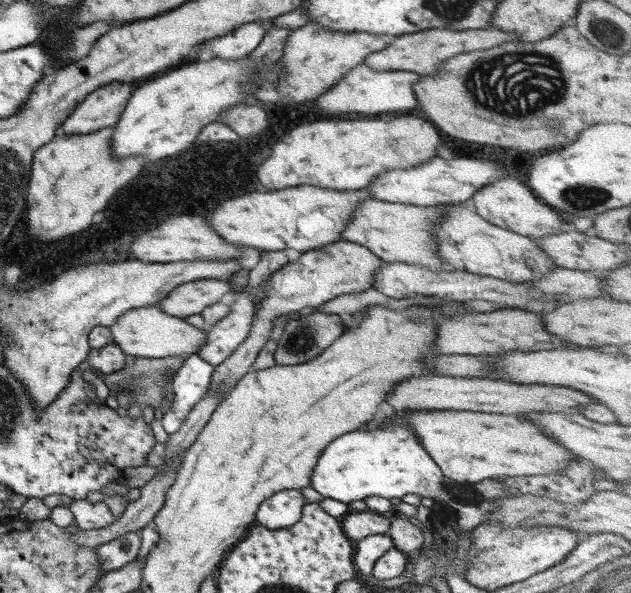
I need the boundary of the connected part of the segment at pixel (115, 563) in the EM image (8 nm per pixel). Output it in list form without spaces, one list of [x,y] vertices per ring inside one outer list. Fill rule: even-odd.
[[[137,531],[119,535],[116,539],[99,546],[97,554],[104,574],[135,561],[139,548],[141,548],[141,534]]]

